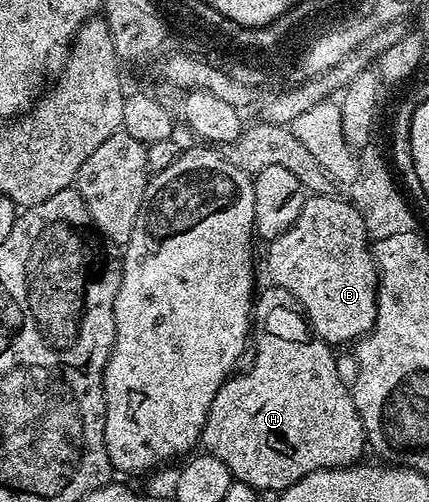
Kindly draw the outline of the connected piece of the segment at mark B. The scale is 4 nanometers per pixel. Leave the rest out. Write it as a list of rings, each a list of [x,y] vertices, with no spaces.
[[[327,194],[305,197],[304,207],[295,224],[285,234],[279,234],[267,243],[268,274],[282,289],[296,294],[306,321],[317,338],[329,344],[355,343],[363,339],[376,322],[377,261],[362,216],[350,201],[334,197]]]

